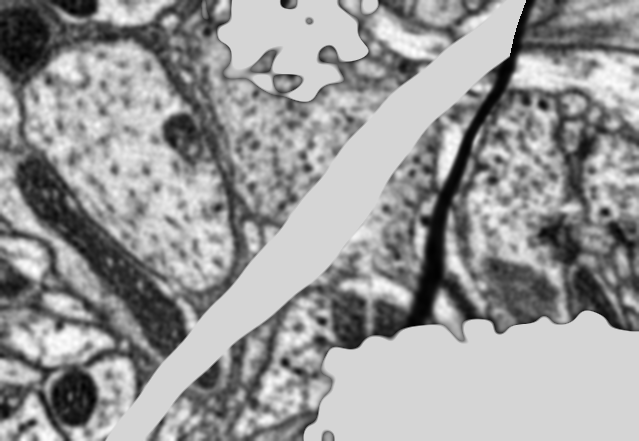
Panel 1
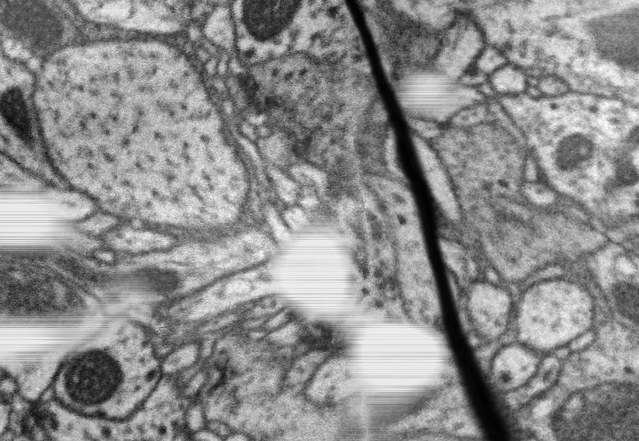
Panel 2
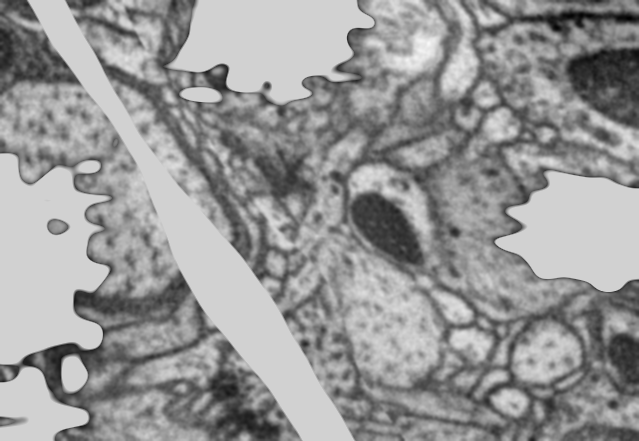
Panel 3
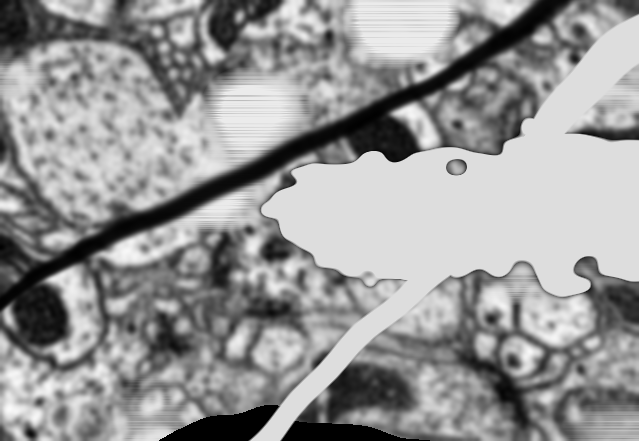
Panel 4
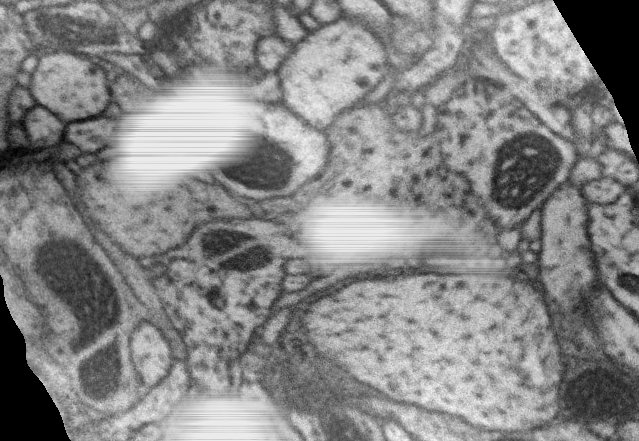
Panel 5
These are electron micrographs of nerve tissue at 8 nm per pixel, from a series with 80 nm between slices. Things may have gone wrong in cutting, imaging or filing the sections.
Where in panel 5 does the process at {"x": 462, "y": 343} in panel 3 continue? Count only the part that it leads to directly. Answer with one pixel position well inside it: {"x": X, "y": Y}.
{"x": 90, "y": 134}

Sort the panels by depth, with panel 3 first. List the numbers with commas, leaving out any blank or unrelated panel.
3, 2, 4, 5, 1

